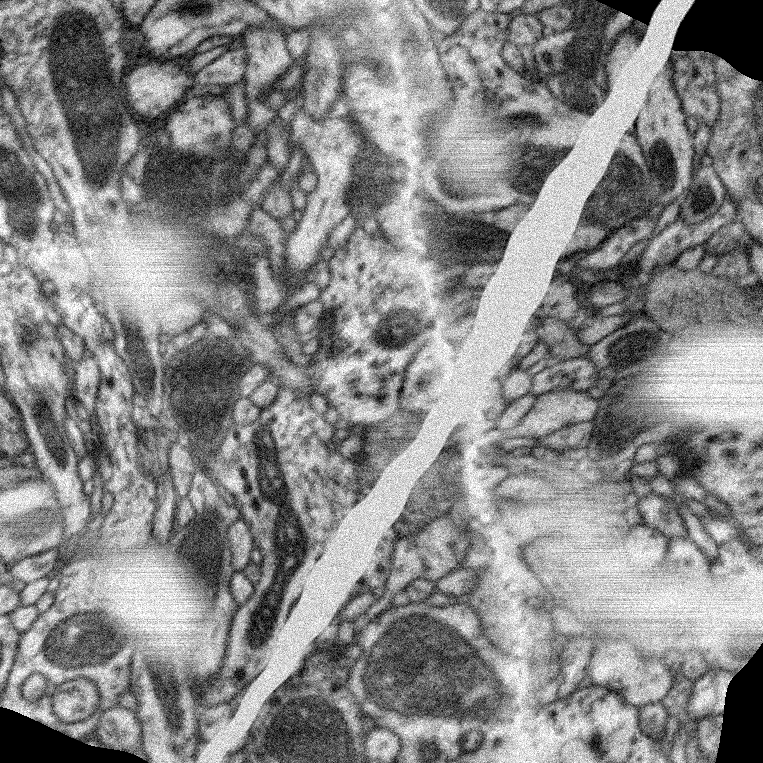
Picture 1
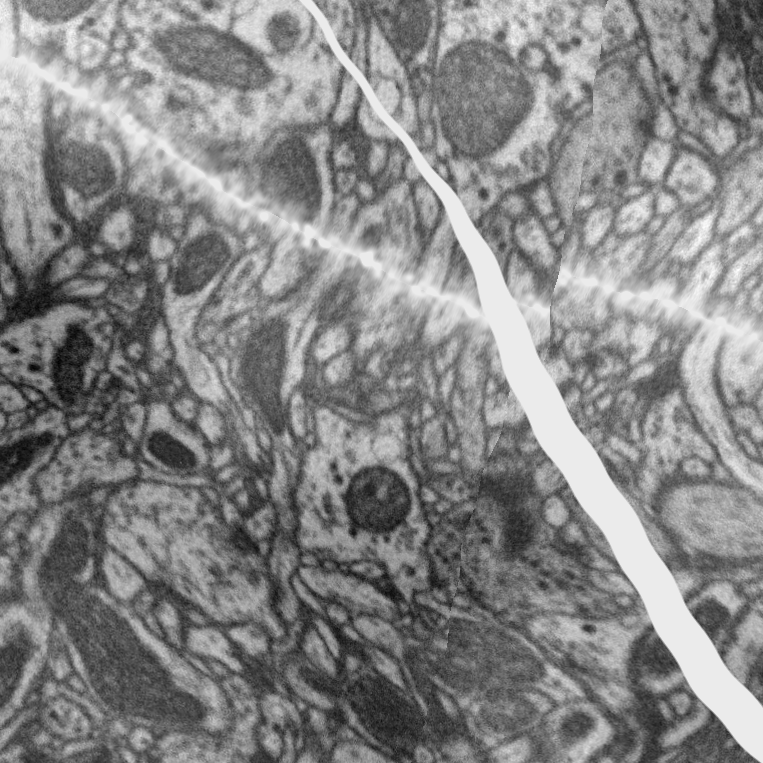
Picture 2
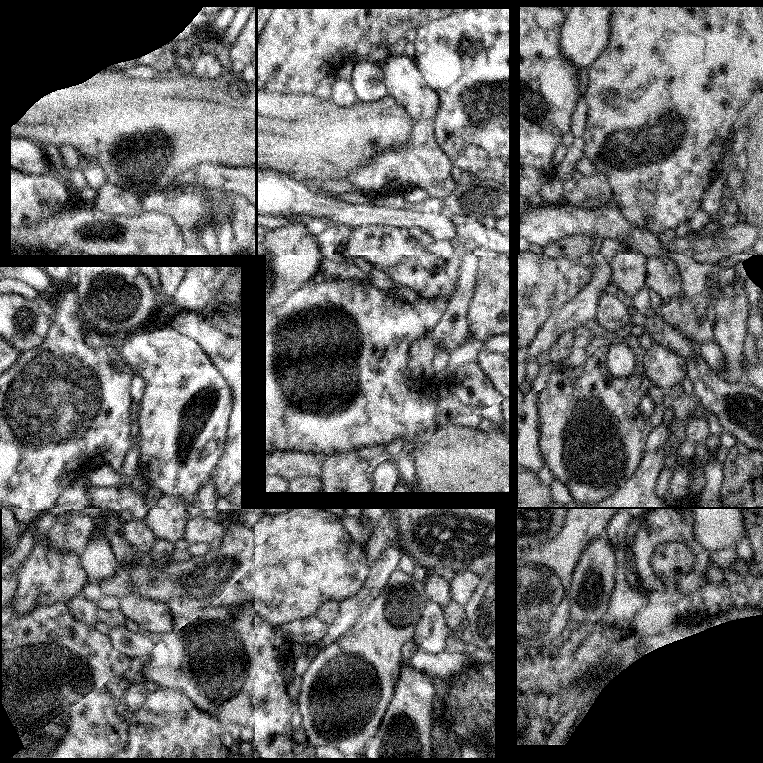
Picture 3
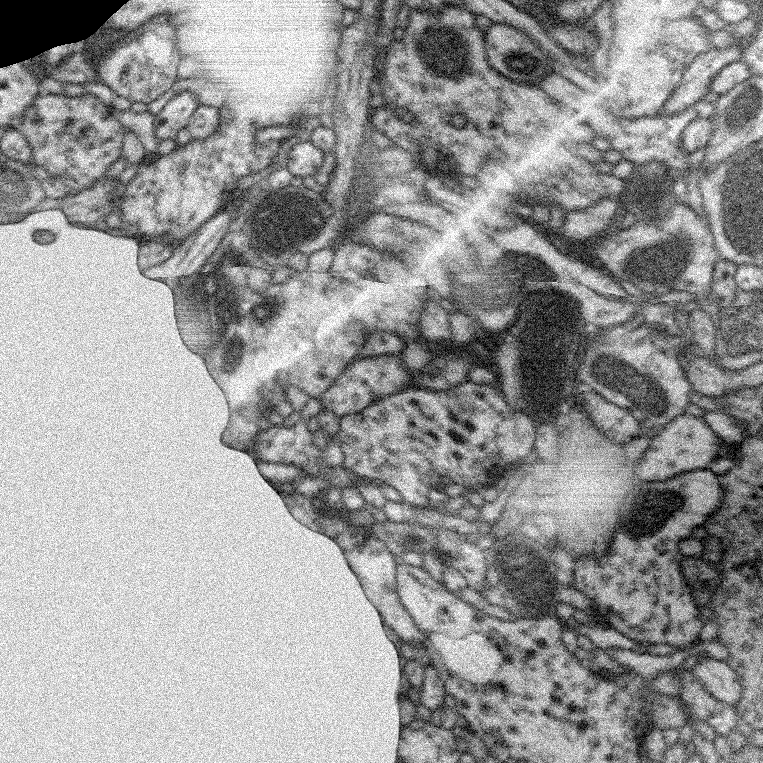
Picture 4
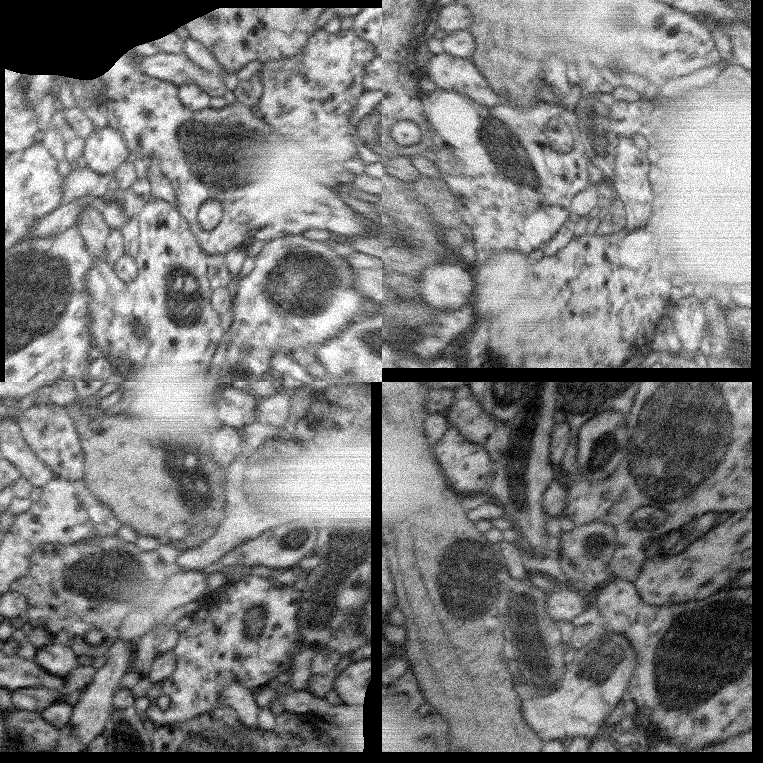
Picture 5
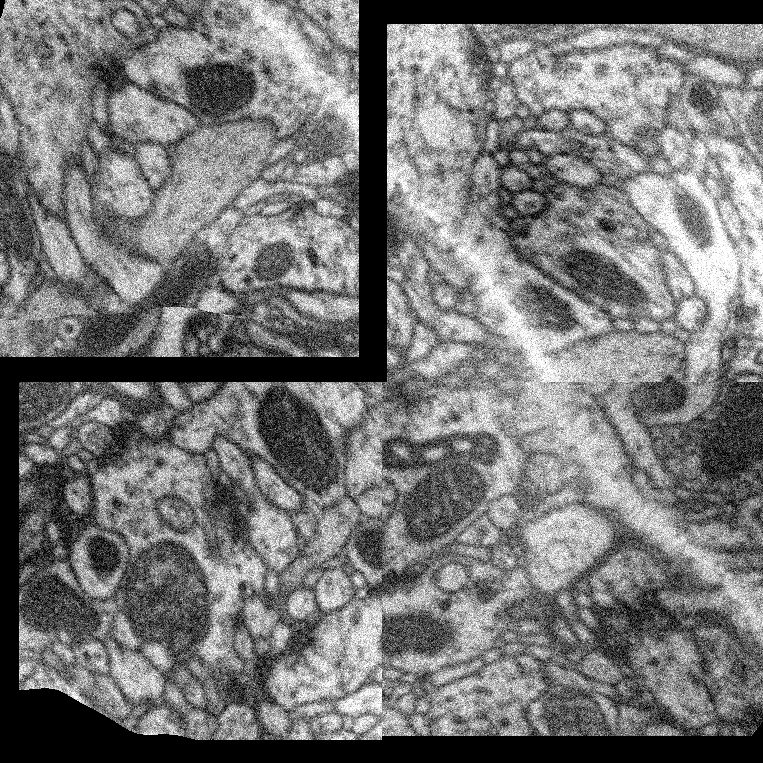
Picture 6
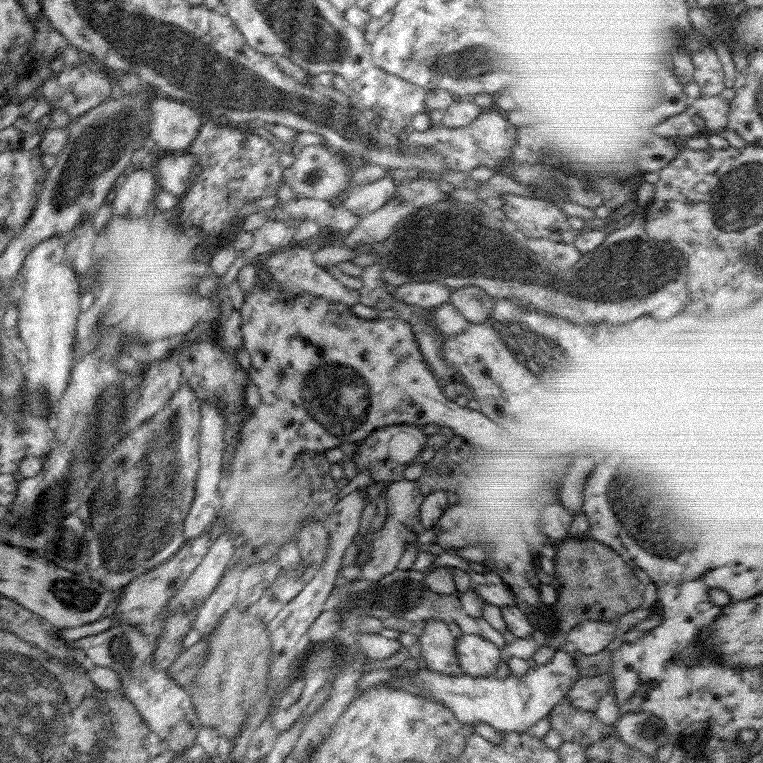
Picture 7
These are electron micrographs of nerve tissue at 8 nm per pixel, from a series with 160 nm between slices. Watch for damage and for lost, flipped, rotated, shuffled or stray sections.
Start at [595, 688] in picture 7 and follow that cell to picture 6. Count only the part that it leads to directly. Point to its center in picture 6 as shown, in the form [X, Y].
[610, 156]

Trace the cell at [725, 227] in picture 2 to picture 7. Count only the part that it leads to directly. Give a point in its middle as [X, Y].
[600, 743]

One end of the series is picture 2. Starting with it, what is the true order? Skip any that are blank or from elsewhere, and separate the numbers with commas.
2, 7, 1, 4, 6, 5, 3

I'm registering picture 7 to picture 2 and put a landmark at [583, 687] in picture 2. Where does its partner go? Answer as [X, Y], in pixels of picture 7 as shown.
[105, 603]

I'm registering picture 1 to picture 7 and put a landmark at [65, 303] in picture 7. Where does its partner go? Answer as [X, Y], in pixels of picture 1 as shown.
[355, 31]

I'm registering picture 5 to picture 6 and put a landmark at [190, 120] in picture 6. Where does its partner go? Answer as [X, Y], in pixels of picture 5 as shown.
[482, 102]

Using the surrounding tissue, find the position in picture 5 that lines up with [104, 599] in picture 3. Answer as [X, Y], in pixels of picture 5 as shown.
[166, 48]

